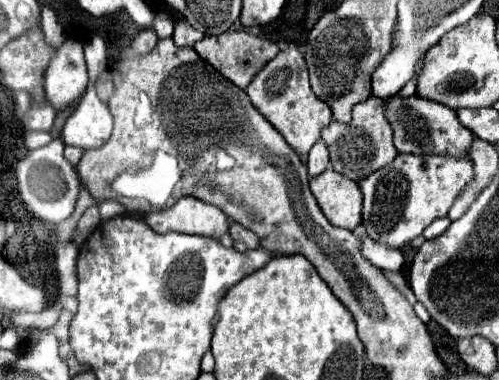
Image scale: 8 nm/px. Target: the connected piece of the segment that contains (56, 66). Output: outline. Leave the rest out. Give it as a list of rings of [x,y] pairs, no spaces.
[[[67,38],[55,48],[45,70],[45,94],[55,110],[67,108],[87,90],[87,66],[83,58],[83,44]]]

